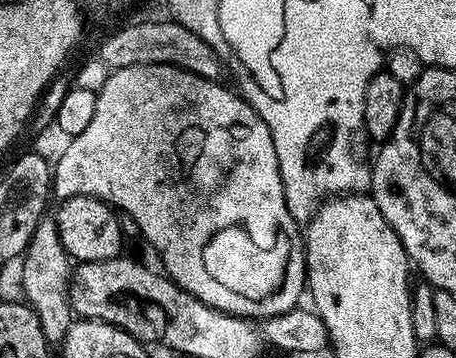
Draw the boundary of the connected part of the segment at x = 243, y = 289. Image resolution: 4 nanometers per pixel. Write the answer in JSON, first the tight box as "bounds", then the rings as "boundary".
{"bounds":[51,66,307,320],"boundary":[[[124,66],[122,70],[112,71],[97,90],[95,117],[83,132],[72,135],[65,151],[58,156],[51,170],[51,194],[54,199],[64,200],[75,196],[91,196],[109,203],[122,215],[135,220],[140,237],[153,245],[155,253],[161,257],[164,273],[182,286],[187,293],[203,300],[216,310],[234,314],[236,318],[260,320],[279,316],[294,309],[307,290],[307,271],[305,251],[299,248],[299,223],[291,216],[287,200],[283,196],[283,180],[279,176],[279,156],[275,156],[275,144],[267,124],[258,116],[257,111],[245,101],[240,93],[231,91],[221,82],[212,82],[180,70],[174,66]]]}

